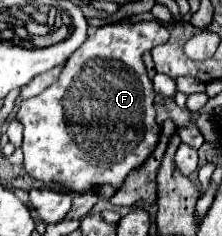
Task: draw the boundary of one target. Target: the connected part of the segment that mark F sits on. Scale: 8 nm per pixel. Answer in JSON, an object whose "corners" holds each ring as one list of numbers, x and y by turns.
{"corners":[[122,19,118,23,98,27,96,33,90,35,86,43,66,61,58,81,46,87,42,95,22,101,16,111,16,121,24,127,22,151,26,173,44,185,54,183,70,193,84,193,102,183,110,183,114,189,120,189,130,171,142,167,160,141,160,127,156,123,154,109,156,93,146,73,142,55,156,45,166,43,168,37,168,29,156,21,130,23,128,19]]}

